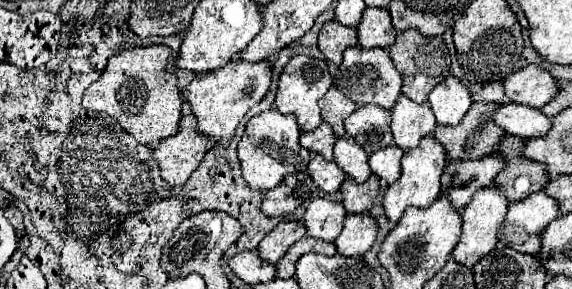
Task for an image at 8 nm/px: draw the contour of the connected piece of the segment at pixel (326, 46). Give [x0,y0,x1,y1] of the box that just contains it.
[318,20,358,66]

